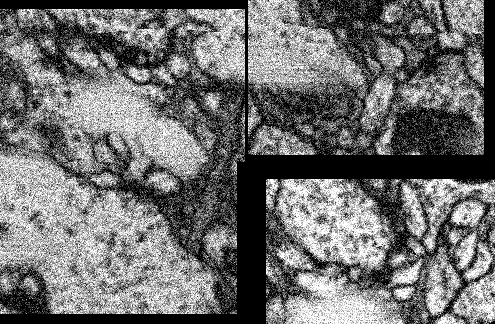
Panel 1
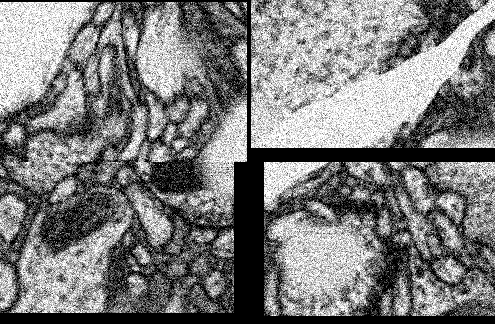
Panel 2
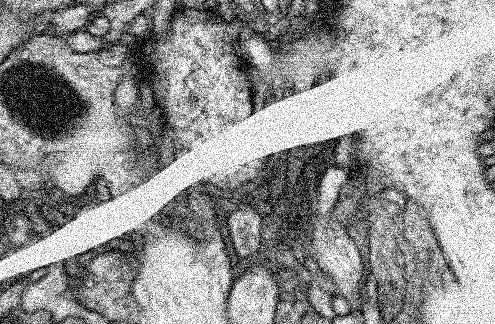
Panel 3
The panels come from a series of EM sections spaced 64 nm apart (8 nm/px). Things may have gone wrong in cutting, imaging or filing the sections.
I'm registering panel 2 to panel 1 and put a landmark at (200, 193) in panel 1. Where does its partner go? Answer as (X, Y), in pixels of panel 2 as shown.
(467, 131)

